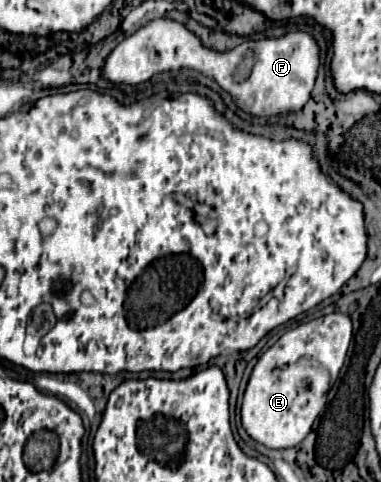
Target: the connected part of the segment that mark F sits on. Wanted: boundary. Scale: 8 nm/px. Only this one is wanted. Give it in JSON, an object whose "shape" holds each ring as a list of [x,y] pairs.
{"shape":[[[157,18],[117,44],[107,58],[103,76],[115,84],[139,84],[163,70],[193,68],[215,78],[245,112],[253,116],[271,116],[279,112],[295,112],[305,106],[319,72],[319,56],[321,48],[317,40],[303,30],[287,32],[281,38],[249,38],[231,50],[219,52],[203,46],[201,38],[183,22]]]}

